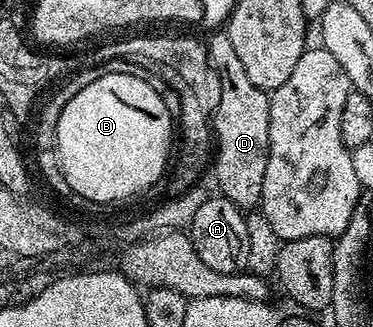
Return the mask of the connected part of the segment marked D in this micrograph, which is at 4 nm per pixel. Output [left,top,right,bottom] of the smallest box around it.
[209,32,269,208]

